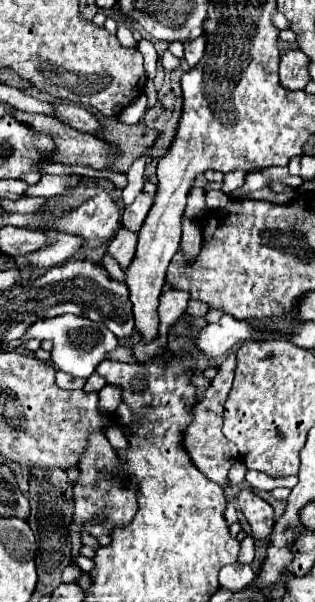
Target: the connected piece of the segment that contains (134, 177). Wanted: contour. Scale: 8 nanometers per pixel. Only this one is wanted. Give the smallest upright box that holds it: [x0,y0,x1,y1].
[122,146,152,205]

